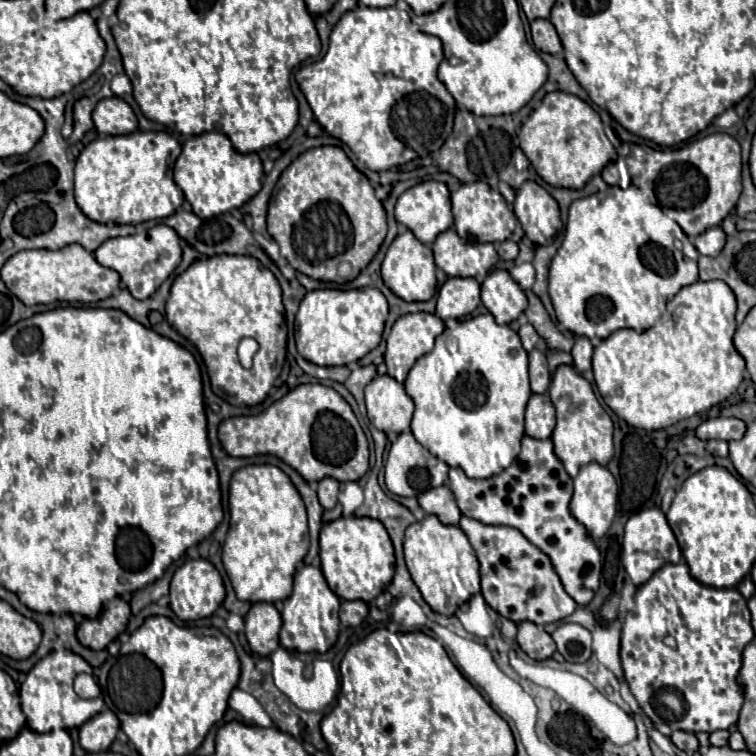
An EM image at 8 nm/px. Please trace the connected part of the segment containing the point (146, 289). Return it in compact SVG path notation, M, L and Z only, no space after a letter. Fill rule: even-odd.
M160 223L154 225L148 231L140 231L134 235L126 235L126 237L112 237L108 241L104 241L96 251L94 257L100 265L110 267L114 271L118 271L124 287L136 297L136 299L146 299L150 297L160 285L162 281L166 281L170 277L170 273L178 267L178 263L182 261L182 249L178 243L178 235L172 227Z

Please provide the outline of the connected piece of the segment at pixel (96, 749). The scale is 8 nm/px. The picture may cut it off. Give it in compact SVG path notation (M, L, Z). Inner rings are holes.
M100 711L100 715L94 715L80 727L80 745L88 753L100 753L108 751L112 741L116 739L116 733L120 729L120 721L112 711Z

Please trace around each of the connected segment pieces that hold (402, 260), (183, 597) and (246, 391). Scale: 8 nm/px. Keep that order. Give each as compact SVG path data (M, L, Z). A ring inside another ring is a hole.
M402 231L382 261L382 279L384 283L404 301L428 301L436 293L436 265L432 257L432 249L418 241L412 231Z
M208 559L186 561L182 567L178 567L170 583L170 607L184 621L194 621L194 619L212 615L222 605L224 597L226 597L226 591L224 591L222 577Z
M214 255L208 259L194 261L182 275L178 275L172 283L170 297L166 301L166 319L180 335L184 335L190 343L196 345L200 355L204 357L204 365L208 369L208 377L212 381L214 393L226 393L226 399L232 405L258 405L274 385L274 379L280 375L284 359L286 359L286 323L284 323L284 305L282 305L282 289L278 279L270 269L258 263L250 255ZM244 337L254 337L260 345L258 357L254 357L252 369L242 369L238 359L238 343Z

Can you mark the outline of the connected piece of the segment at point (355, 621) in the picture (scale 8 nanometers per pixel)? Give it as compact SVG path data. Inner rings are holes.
M342 601L340 603L340 621L342 625L360 625L368 615L368 603L364 601Z

